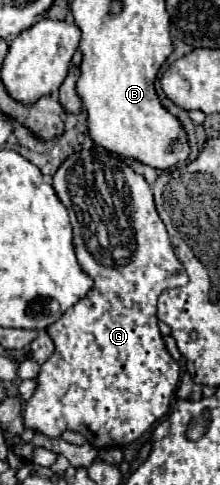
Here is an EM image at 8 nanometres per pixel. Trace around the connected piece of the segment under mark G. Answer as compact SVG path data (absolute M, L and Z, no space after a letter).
M93 147L91 163L91 151L73 153L55 173L53 189L69 211L79 267L95 283L93 291L85 299L67 309L57 323L45 329L55 343L55 351L41 365L41 371L35 377L37 387L23 411L25 427L49 437L59 437L67 429L77 431L95 449L109 445L123 447L137 441L169 411L171 395L179 383L179 365L169 355L159 331L155 303L165 289L185 285L187 271L175 257L167 229L157 215L151 185L117 155L101 147Z

